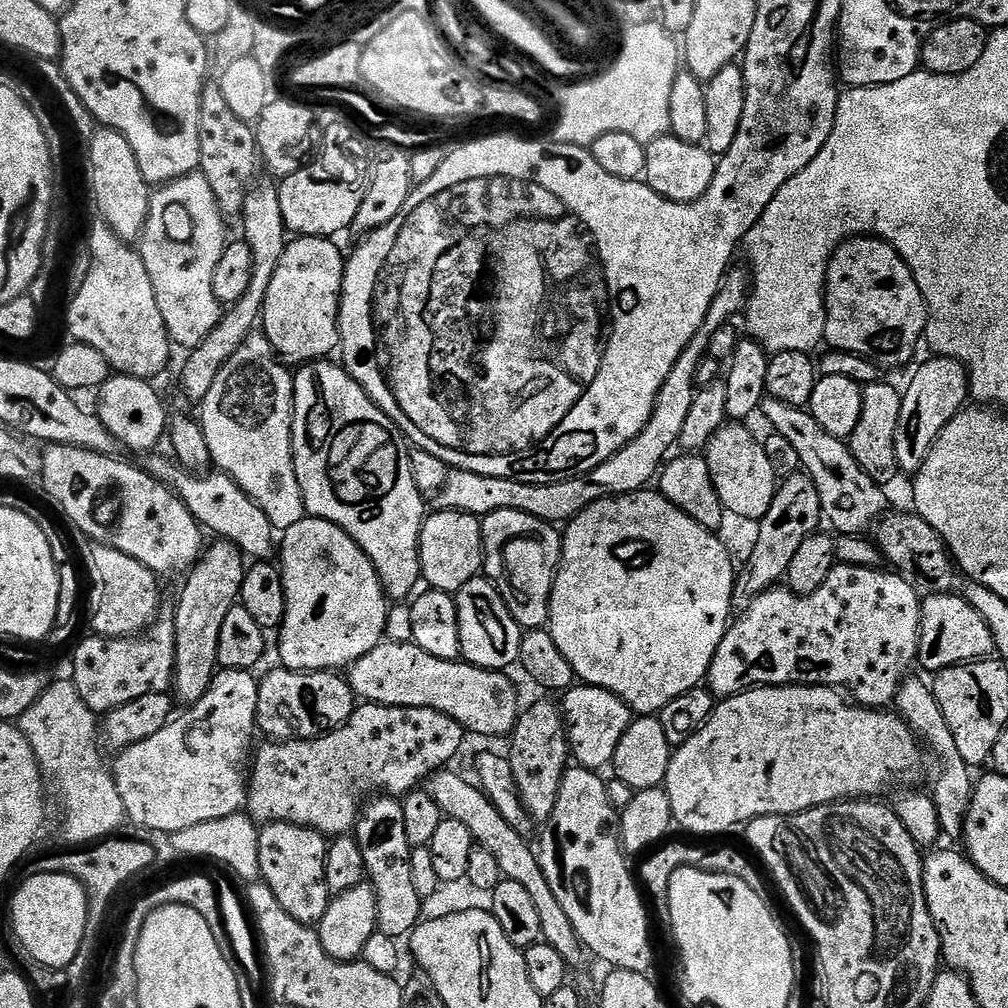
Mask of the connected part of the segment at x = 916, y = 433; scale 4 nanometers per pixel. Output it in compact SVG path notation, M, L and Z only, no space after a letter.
M933 355L931 359L913 374L908 389L905 387L902 392L902 414L898 414L898 430L894 430L894 454L901 473L915 474L920 469L946 422L957 416L970 400L964 365L949 356Z

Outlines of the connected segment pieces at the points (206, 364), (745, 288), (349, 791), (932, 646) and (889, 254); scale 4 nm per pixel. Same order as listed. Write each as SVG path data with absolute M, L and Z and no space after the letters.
M251 189L243 204L240 222L242 222L242 238L250 246L254 259L250 287L239 302L225 311L227 313L224 318L207 334L201 344L185 358L184 365L180 368L180 388L184 391L181 392L183 399L189 402L203 402L206 394L210 394L210 386L214 386L214 378L218 378L222 366L226 366L226 362L234 358L238 347L255 331L254 326L256 324L257 327L263 313L266 291L288 243L288 231L282 218L281 198L277 189Z
M733 267L724 277L724 283L720 285L702 326L694 334L694 338L690 338L686 350L678 354L678 362L670 366L670 374L666 374L666 382L656 395L656 405L650 422L646 422L638 438L622 446L622 450L618 450L618 454L602 462L602 466L590 470L584 476L575 476L573 480L563 480L553 484L523 484L510 478L490 478L482 474L474 474L470 470L453 468L449 471L443 488L434 497L435 507L445 512L465 512L481 518L494 514L498 510L518 510L539 520L545 520L547 524L560 526L573 520L578 513L586 510L594 502L607 500L609 496L625 496L631 492L647 489L651 485L648 483L651 480L653 483L657 479L669 455L667 452L679 445L682 426L686 423L690 405L693 404L698 391L696 371L708 356L710 338L714 330L729 323L733 319L731 316L736 316L739 312L741 315L747 309L749 295L749 269Z
M361 703L341 728L333 728L323 736L315 736L312 740L264 742L261 748L259 745L250 760L247 815L260 826L286 822L321 832L325 838L347 836L362 815L365 798L377 794L403 798L419 789L422 782L451 765L448 763L459 754L464 739L464 727L454 722L454 718L438 714L438 710Z
M933 592L920 601L920 641L918 642L918 664L929 674L944 668L968 664L971 660L991 657L994 652L994 638L990 626L974 610L974 606L963 595L951 592Z
M871 236L849 238L833 252L824 282L824 309L824 340L829 349L865 356L885 369L900 368L911 362L916 347L924 340L924 327L928 325L928 307L922 298L922 290L918 290L918 282L914 282L910 266L906 266L886 241Z

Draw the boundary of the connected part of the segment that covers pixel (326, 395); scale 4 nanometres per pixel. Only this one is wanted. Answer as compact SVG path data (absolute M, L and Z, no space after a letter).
M325 358L299 365L292 378L292 457L304 510L309 517L330 522L350 534L350 538L354 538L370 558L384 595L389 601L404 602L417 591L416 583L422 580L420 531L426 515L426 498L414 482L414 470L410 470L410 448L404 433L345 368L332 362Z

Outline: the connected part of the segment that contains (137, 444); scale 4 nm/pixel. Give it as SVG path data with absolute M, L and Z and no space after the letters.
M112 374L98 390L100 421L106 426L106 430L110 430L110 434L114 434L117 445L121 449L129 448L132 452L148 454L155 449L152 447L160 439L162 441L165 439L170 416L168 412L164 413L164 404L160 401L159 394L151 388L152 386L147 380L139 380L123 374Z

